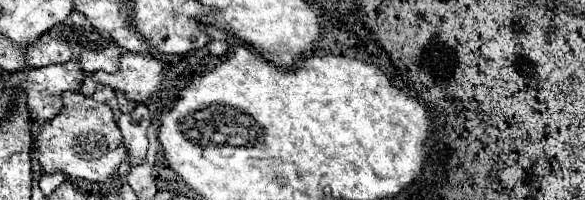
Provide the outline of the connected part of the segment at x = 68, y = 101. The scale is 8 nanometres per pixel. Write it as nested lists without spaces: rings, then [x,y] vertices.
[[[78,92],[62,94],[62,112],[48,120],[32,140],[32,154],[36,156],[36,152],[42,174],[62,172],[68,178],[84,178],[90,182],[108,180],[128,158],[112,108],[98,104],[92,98],[84,98]]]

